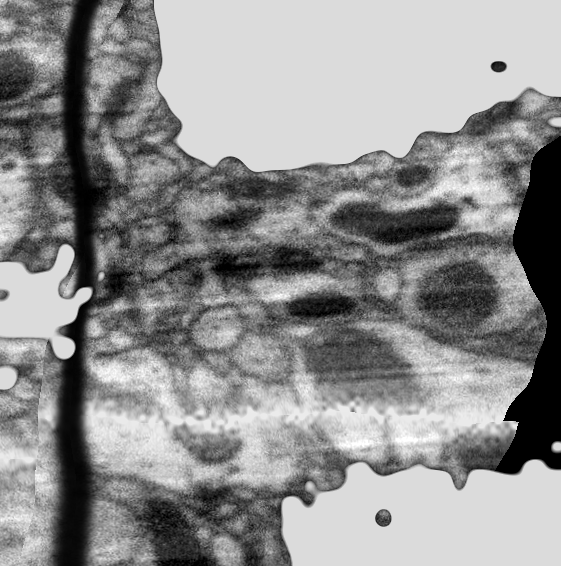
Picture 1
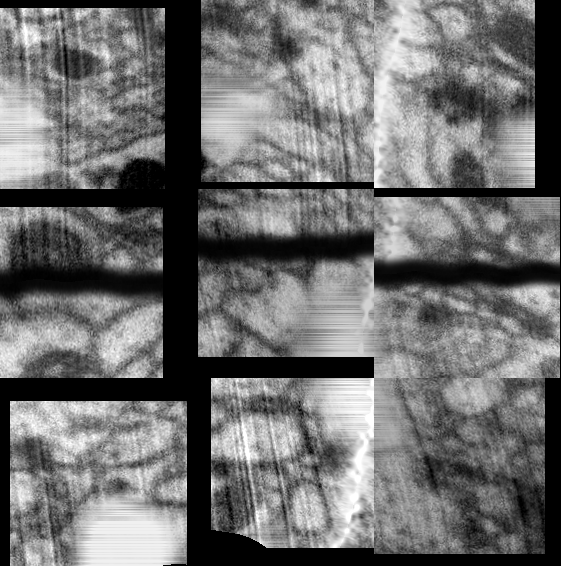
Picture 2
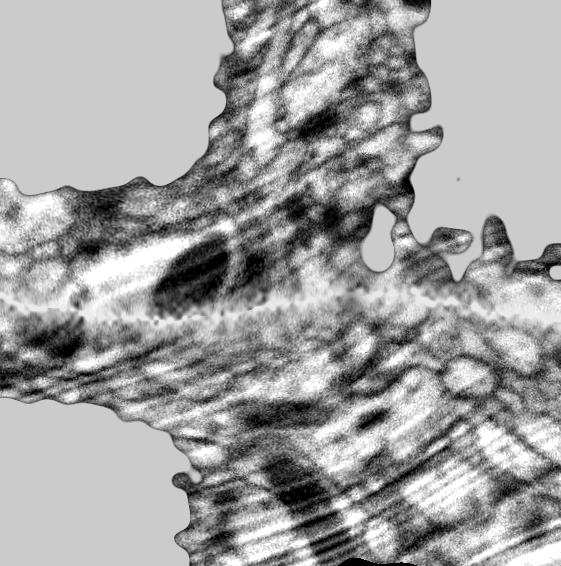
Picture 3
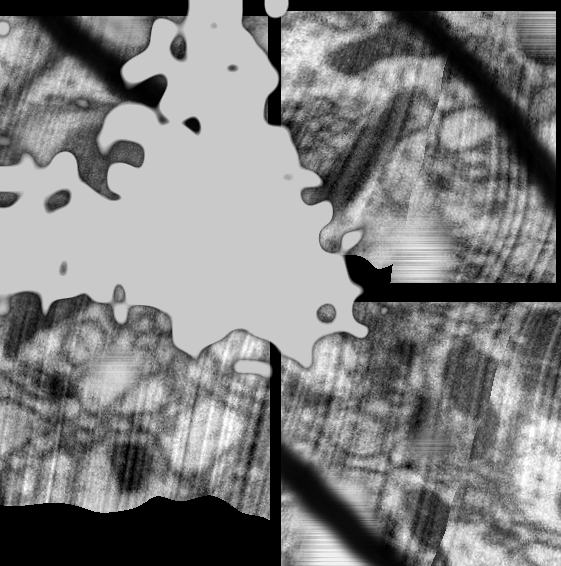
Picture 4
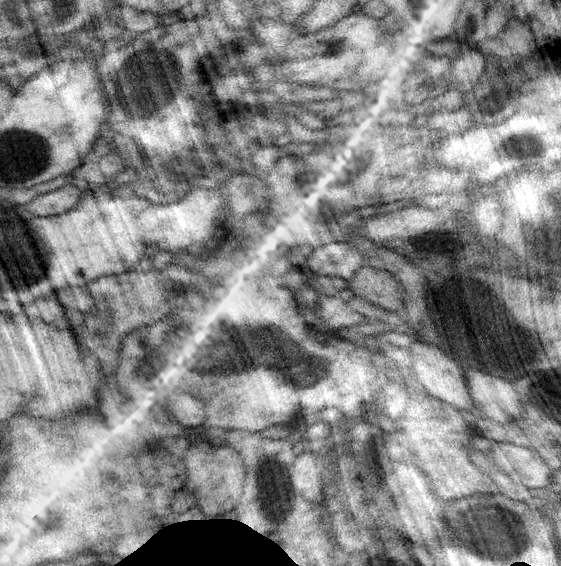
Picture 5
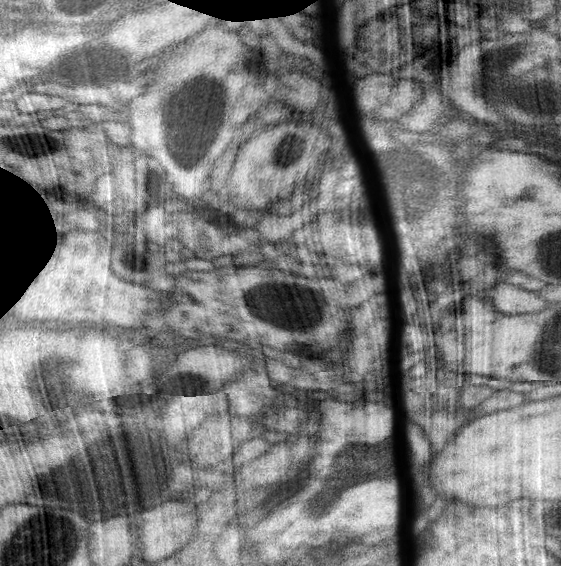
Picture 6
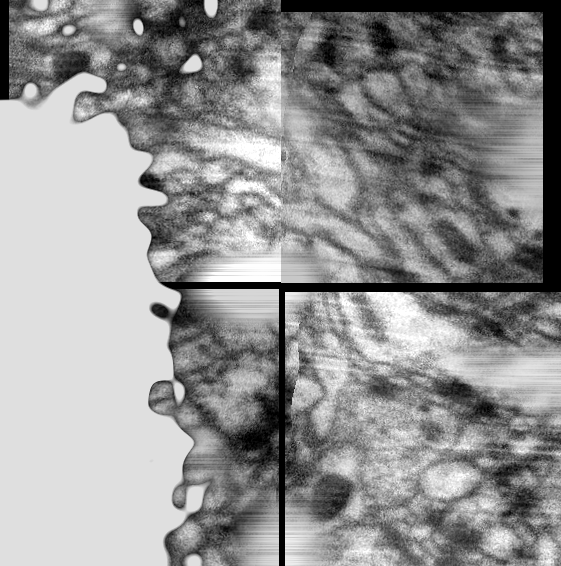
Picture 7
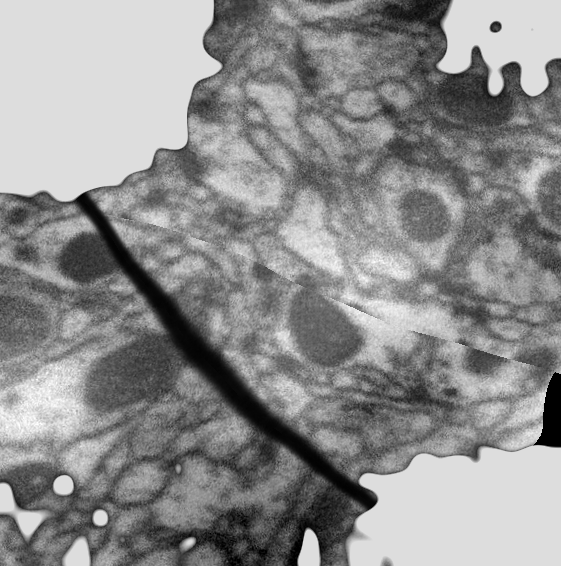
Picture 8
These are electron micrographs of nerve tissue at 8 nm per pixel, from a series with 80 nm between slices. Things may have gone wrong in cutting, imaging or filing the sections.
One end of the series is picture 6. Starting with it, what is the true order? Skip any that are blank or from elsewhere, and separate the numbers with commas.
6, 5, 1, 4, 3, 8, 2, 7

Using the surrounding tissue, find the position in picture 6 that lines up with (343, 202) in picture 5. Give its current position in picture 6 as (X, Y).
(284, 340)

